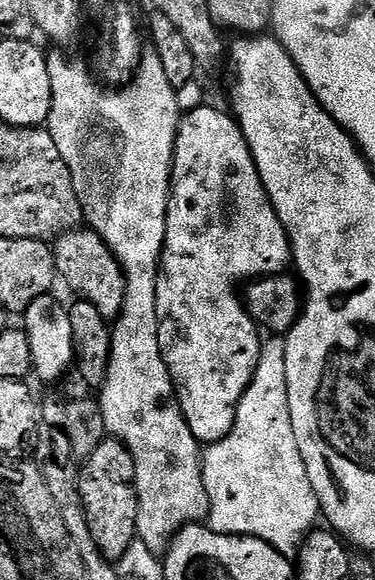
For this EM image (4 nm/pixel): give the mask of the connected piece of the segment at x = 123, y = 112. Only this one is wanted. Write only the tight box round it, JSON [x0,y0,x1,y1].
[47,52,209,552]

